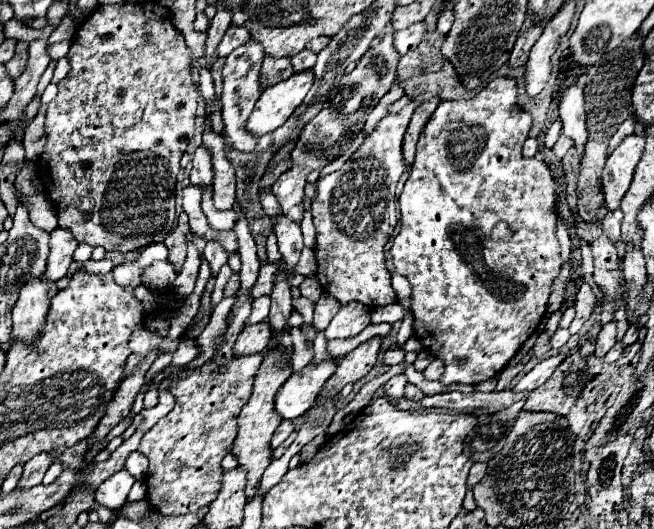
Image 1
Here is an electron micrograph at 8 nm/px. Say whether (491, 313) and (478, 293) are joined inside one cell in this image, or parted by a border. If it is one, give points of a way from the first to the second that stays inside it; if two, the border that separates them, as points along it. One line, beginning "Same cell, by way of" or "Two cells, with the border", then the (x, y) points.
Same cell, by way of (490, 301)

